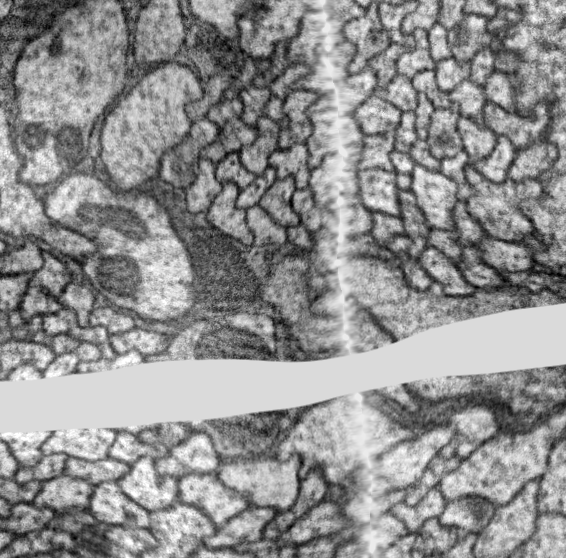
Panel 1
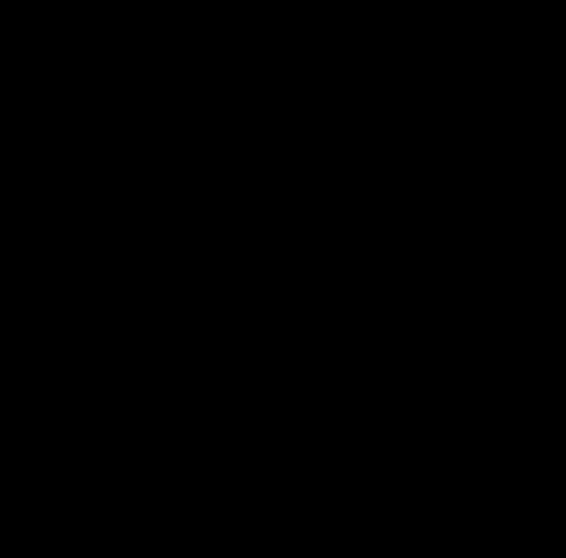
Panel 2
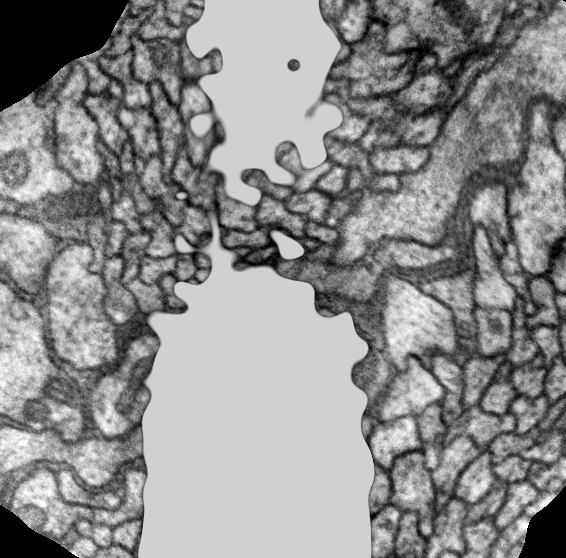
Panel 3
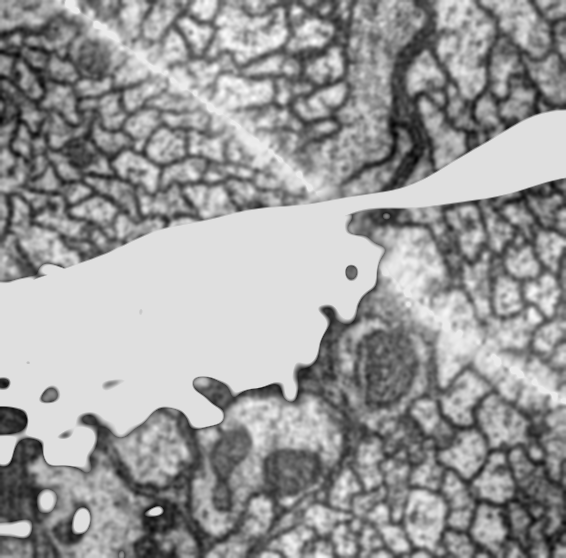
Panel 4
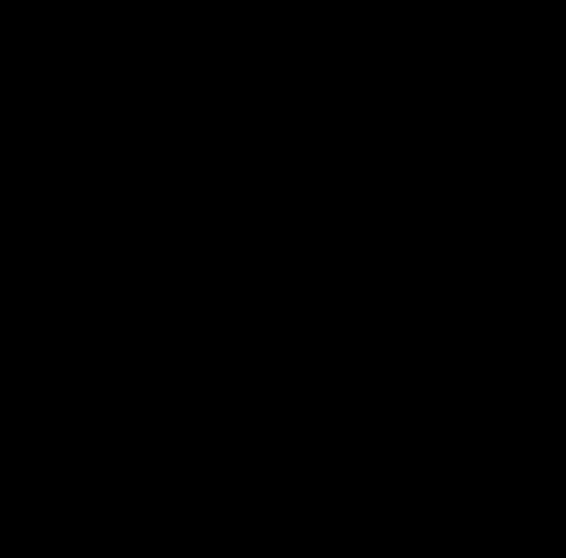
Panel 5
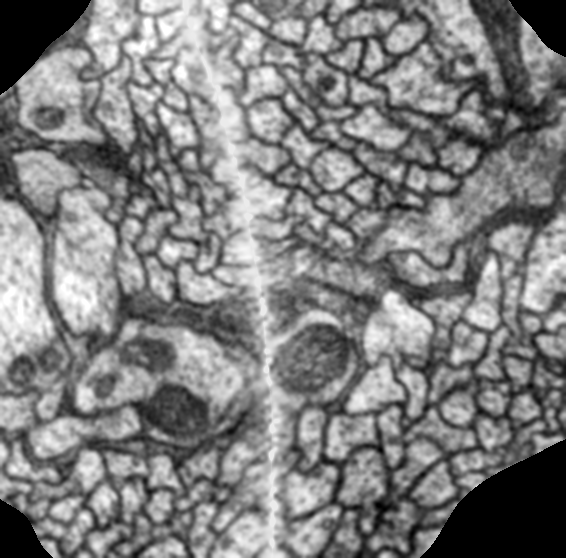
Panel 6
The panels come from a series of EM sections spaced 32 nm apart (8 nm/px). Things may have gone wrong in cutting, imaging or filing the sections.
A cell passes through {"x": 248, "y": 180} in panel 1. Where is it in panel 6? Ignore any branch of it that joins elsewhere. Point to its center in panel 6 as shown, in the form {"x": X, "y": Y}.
{"x": 174, "y": 249}

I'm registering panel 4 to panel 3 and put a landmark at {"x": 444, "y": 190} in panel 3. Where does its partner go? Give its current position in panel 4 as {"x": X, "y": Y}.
{"x": 378, "y": 100}

